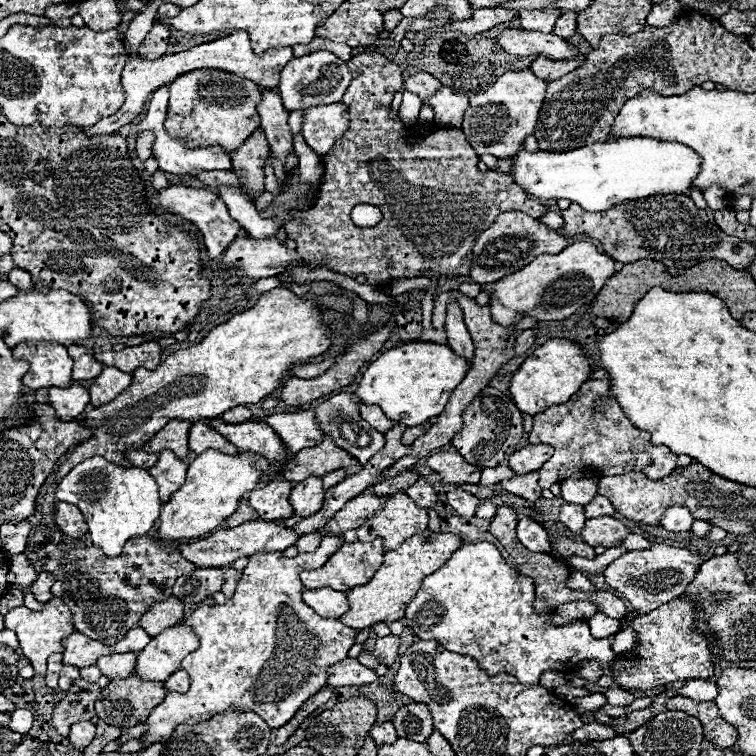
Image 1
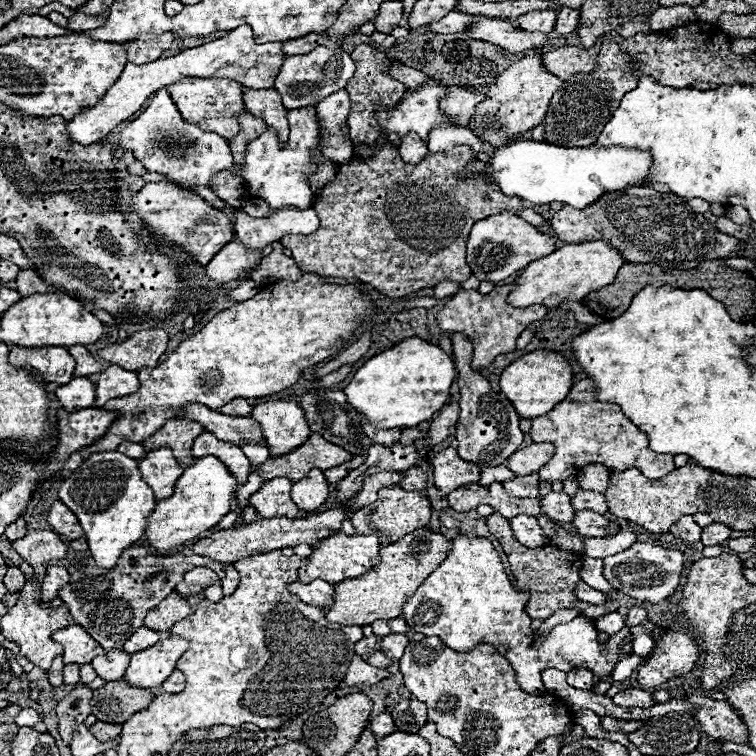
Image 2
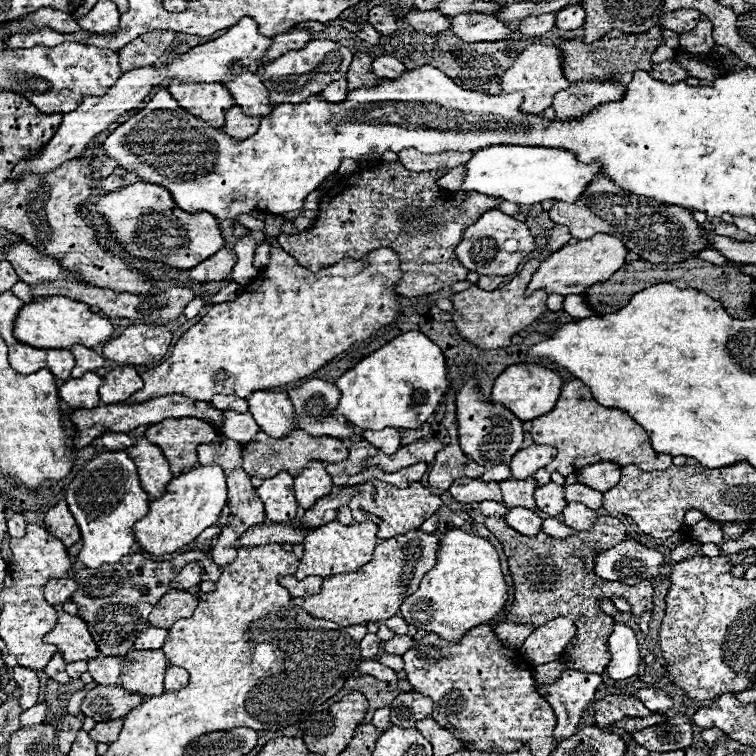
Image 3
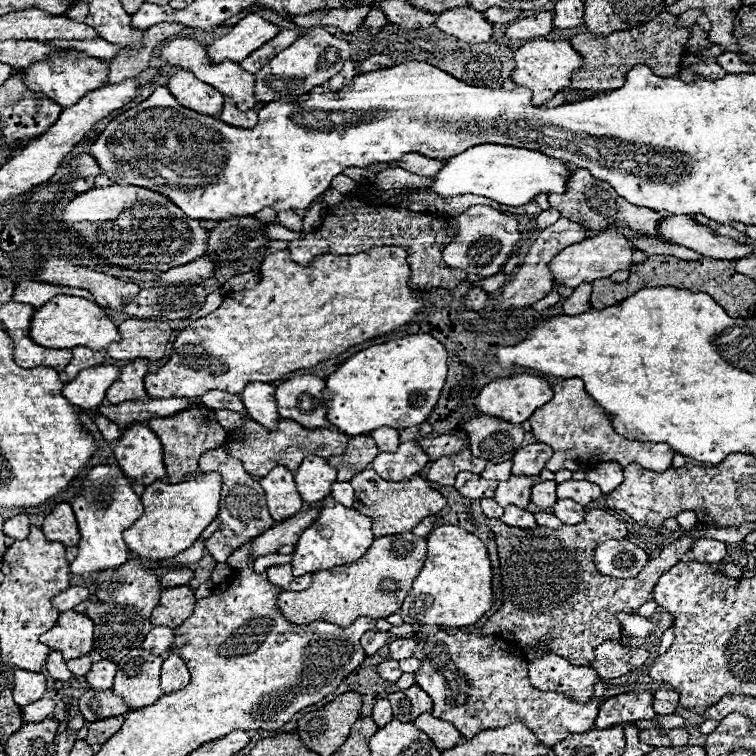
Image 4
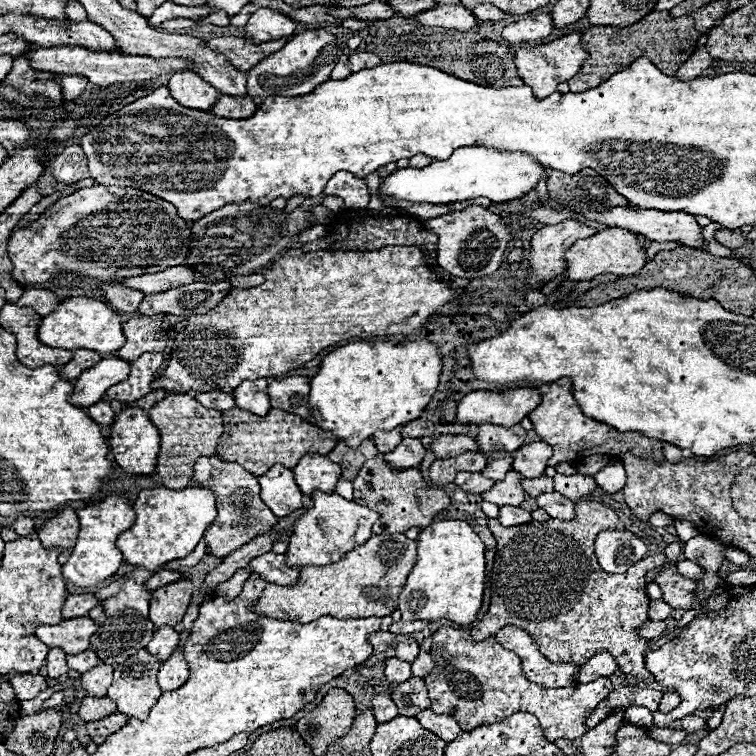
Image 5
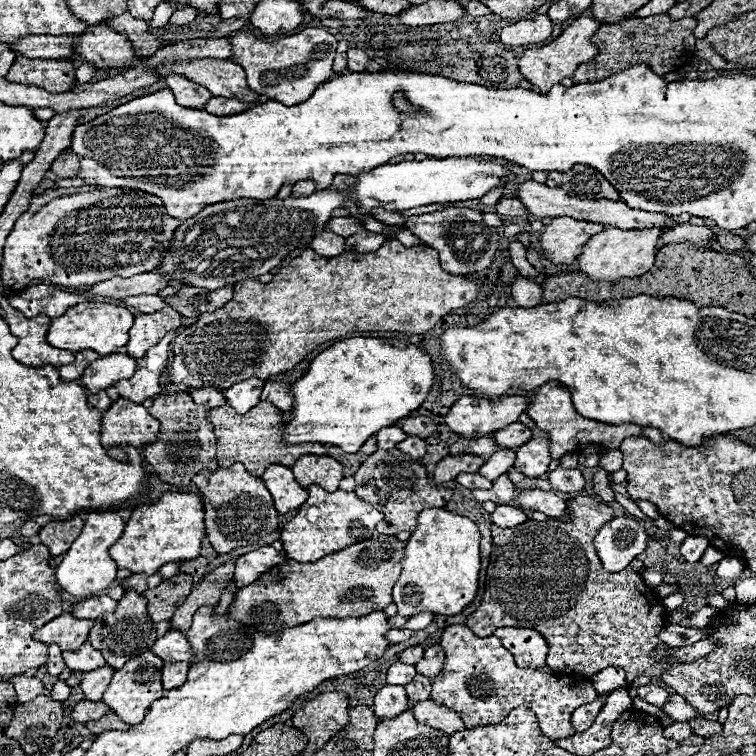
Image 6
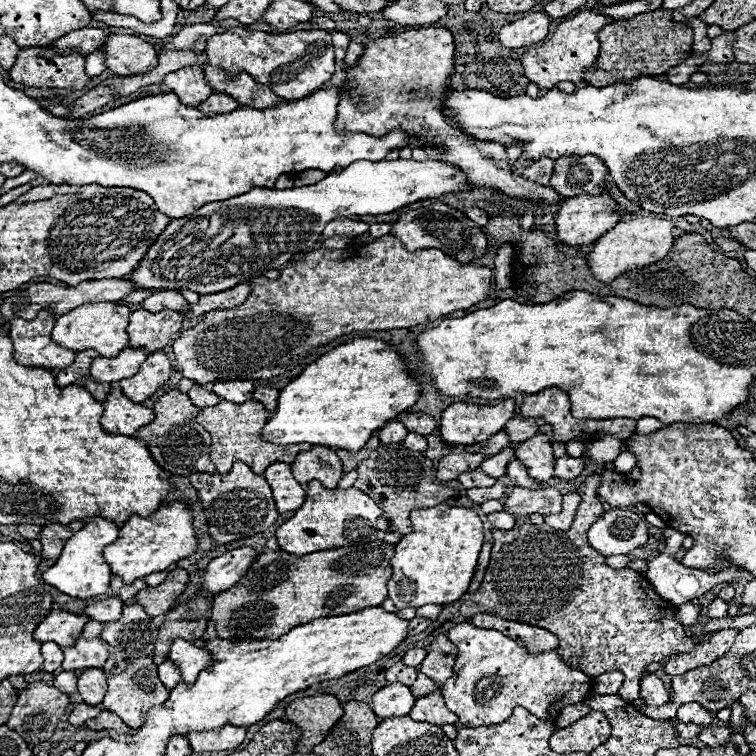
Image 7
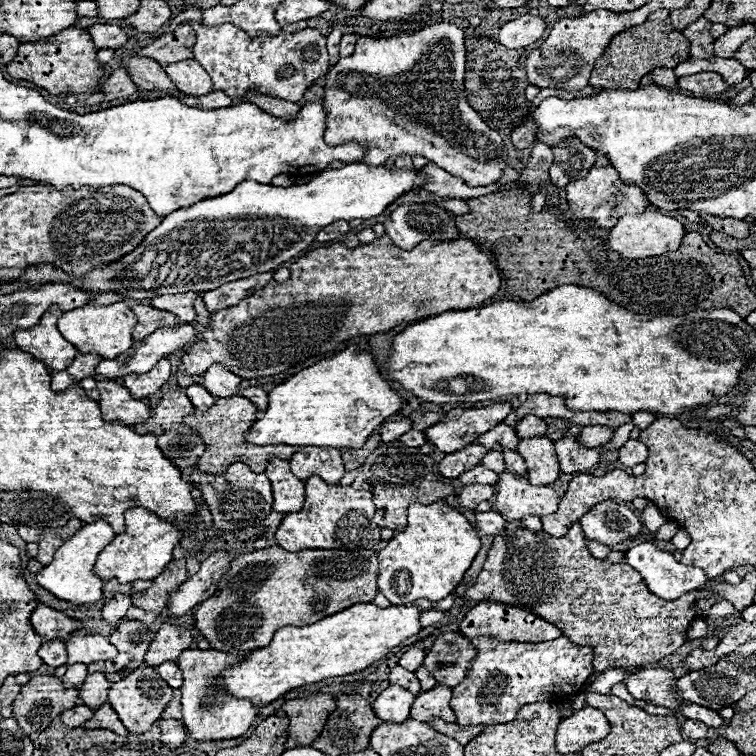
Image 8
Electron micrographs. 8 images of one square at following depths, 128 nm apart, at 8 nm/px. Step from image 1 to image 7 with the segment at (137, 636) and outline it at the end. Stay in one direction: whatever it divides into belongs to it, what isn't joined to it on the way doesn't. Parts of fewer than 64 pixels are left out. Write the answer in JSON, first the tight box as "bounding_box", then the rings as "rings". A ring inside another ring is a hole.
{"bounding_box":[168,638,212,682],"rings":[[[176,638],[172,642],[168,660],[172,660],[176,666],[180,666],[184,682],[194,682],[196,676],[212,662],[210,652],[206,652],[204,648],[198,648],[194,642],[188,642],[182,638]]]}

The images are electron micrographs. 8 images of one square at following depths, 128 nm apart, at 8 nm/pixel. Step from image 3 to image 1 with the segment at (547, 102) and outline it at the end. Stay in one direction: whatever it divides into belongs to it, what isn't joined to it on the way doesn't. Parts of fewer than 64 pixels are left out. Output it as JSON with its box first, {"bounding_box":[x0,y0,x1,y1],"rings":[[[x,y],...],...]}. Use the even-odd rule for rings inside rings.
{"bounding_box":[462,68,548,160],"rings":[[[528,68],[520,72],[506,72],[498,76],[498,80],[482,94],[470,98],[470,106],[464,114],[462,132],[470,146],[474,146],[478,156],[492,154],[498,160],[514,158],[514,152],[522,148],[526,136],[534,134],[536,118],[542,108],[542,100],[546,94],[548,82],[530,74]]]}

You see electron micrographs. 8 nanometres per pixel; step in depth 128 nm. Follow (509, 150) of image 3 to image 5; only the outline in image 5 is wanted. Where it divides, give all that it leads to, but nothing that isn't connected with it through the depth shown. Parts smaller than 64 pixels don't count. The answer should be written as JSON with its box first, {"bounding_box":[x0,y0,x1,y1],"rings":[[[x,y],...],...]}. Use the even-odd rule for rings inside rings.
{"bounding_box":[380,146,548,204],"rings":[[[466,146],[458,148],[448,160],[432,162],[422,170],[402,168],[392,172],[388,178],[382,178],[380,192],[392,196],[394,200],[432,204],[464,202],[478,196],[484,196],[492,202],[510,202],[526,196],[538,186],[542,178],[548,178],[548,172],[542,164],[538,164],[538,160],[534,160],[534,156],[526,156],[522,152],[502,152],[482,146]]]}

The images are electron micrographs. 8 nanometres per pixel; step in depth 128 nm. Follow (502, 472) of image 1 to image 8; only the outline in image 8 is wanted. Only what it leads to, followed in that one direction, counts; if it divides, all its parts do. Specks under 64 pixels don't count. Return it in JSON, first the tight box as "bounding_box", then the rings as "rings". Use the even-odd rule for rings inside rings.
{"bounding_box":[482,448,506,474],"rings":[[[498,448],[498,450],[492,450],[492,452],[488,452],[488,454],[482,458],[482,464],[486,464],[486,468],[494,468],[494,472],[502,474],[502,472],[506,470],[502,456],[504,456],[504,454],[502,454],[500,448]]]}

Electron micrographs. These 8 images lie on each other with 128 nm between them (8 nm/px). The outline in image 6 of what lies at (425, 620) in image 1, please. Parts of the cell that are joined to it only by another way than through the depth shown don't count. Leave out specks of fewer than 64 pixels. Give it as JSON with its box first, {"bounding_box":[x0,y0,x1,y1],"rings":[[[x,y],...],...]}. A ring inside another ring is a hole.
{"bounding_box":[394,508,480,618],"rings":[[[444,508],[422,510],[418,516],[418,528],[412,532],[406,542],[406,556],[402,560],[402,574],[394,586],[394,604],[398,606],[398,614],[410,618],[420,612],[456,616],[464,608],[472,604],[478,592],[478,576],[480,576],[480,532],[478,526],[460,514],[452,514]]]}

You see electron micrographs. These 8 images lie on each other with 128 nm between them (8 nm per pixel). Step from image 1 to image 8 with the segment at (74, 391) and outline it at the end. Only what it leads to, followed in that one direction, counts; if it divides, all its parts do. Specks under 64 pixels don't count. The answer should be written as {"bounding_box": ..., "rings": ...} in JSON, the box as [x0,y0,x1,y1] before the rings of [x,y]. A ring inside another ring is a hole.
{"bounding_box":[96,324,198,380],"rings":[[[178,324],[174,328],[160,328],[146,336],[144,340],[134,342],[122,356],[114,360],[102,360],[96,368],[96,374],[116,380],[126,374],[146,374],[160,358],[166,358],[170,352],[182,350],[192,344],[198,336],[198,330],[190,324]]]}

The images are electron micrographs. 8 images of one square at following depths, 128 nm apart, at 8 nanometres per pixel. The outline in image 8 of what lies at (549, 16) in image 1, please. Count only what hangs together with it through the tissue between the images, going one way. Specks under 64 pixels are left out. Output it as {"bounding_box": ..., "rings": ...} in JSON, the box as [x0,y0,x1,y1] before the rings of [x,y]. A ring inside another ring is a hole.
{"bounding_box":[500,14,546,48],"rings":[[[522,14],[516,20],[510,20],[500,30],[500,42],[506,48],[526,48],[542,38],[546,30],[546,22],[540,16]]]}

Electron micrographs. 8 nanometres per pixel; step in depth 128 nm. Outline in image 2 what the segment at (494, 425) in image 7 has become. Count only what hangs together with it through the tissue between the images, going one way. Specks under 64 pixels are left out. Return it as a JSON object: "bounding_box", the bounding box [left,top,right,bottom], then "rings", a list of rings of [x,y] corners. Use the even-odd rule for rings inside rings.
{"bounding_box":[500,348,574,418],"rings":[[[538,348],[526,356],[522,356],[520,360],[510,364],[502,372],[500,390],[514,404],[520,418],[534,418],[534,416],[542,416],[542,414],[550,412],[558,402],[562,402],[574,384],[572,380],[574,380],[574,370],[560,352],[554,352],[548,348]]]}

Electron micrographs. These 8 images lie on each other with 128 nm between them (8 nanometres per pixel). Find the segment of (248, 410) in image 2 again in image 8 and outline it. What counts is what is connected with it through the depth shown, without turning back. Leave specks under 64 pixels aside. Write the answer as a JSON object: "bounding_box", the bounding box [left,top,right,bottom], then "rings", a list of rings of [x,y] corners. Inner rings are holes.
{"bounding_box":[186,384,214,410],"rings":[[[200,384],[188,386],[188,388],[186,388],[186,394],[188,394],[188,398],[192,400],[192,404],[194,404],[198,410],[206,410],[206,408],[210,408],[210,404],[214,404],[214,396],[212,396],[206,388],[202,388]]]}

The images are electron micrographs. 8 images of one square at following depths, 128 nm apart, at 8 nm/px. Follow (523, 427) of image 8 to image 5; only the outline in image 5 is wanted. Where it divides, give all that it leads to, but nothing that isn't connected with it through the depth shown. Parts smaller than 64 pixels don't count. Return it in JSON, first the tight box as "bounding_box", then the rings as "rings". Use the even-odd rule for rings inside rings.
{"bounding_box":[478,424,526,458],"rings":[[[478,424],[478,450],[486,458],[510,456],[520,446],[524,446],[526,430],[518,424],[514,428],[498,428],[494,424]]]}

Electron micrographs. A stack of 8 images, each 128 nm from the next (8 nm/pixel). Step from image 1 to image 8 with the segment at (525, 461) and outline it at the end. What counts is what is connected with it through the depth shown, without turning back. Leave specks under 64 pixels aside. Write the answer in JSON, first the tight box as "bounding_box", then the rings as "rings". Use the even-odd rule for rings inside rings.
{"bounding_box":[518,436,560,486],"rings":[[[546,436],[524,438],[518,442],[518,454],[528,464],[528,480],[534,486],[546,486],[560,474],[554,442]]]}

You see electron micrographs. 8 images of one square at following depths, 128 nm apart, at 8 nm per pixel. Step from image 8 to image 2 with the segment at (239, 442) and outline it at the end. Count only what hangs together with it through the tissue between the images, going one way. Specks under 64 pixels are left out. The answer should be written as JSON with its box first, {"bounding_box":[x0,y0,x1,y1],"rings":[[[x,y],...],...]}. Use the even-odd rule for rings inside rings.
{"bounding_box":[250,434,352,482],"rings":[[[312,434],[310,440],[306,440],[306,444],[302,444],[294,452],[288,452],[278,458],[268,458],[266,464],[262,464],[260,468],[252,468],[250,472],[258,470],[266,480],[274,476],[286,476],[294,482],[294,480],[302,480],[302,476],[306,476],[310,468],[318,468],[324,472],[328,468],[344,464],[350,458],[352,454],[346,452],[344,448],[338,448],[336,444],[324,440],[322,436]]]}

